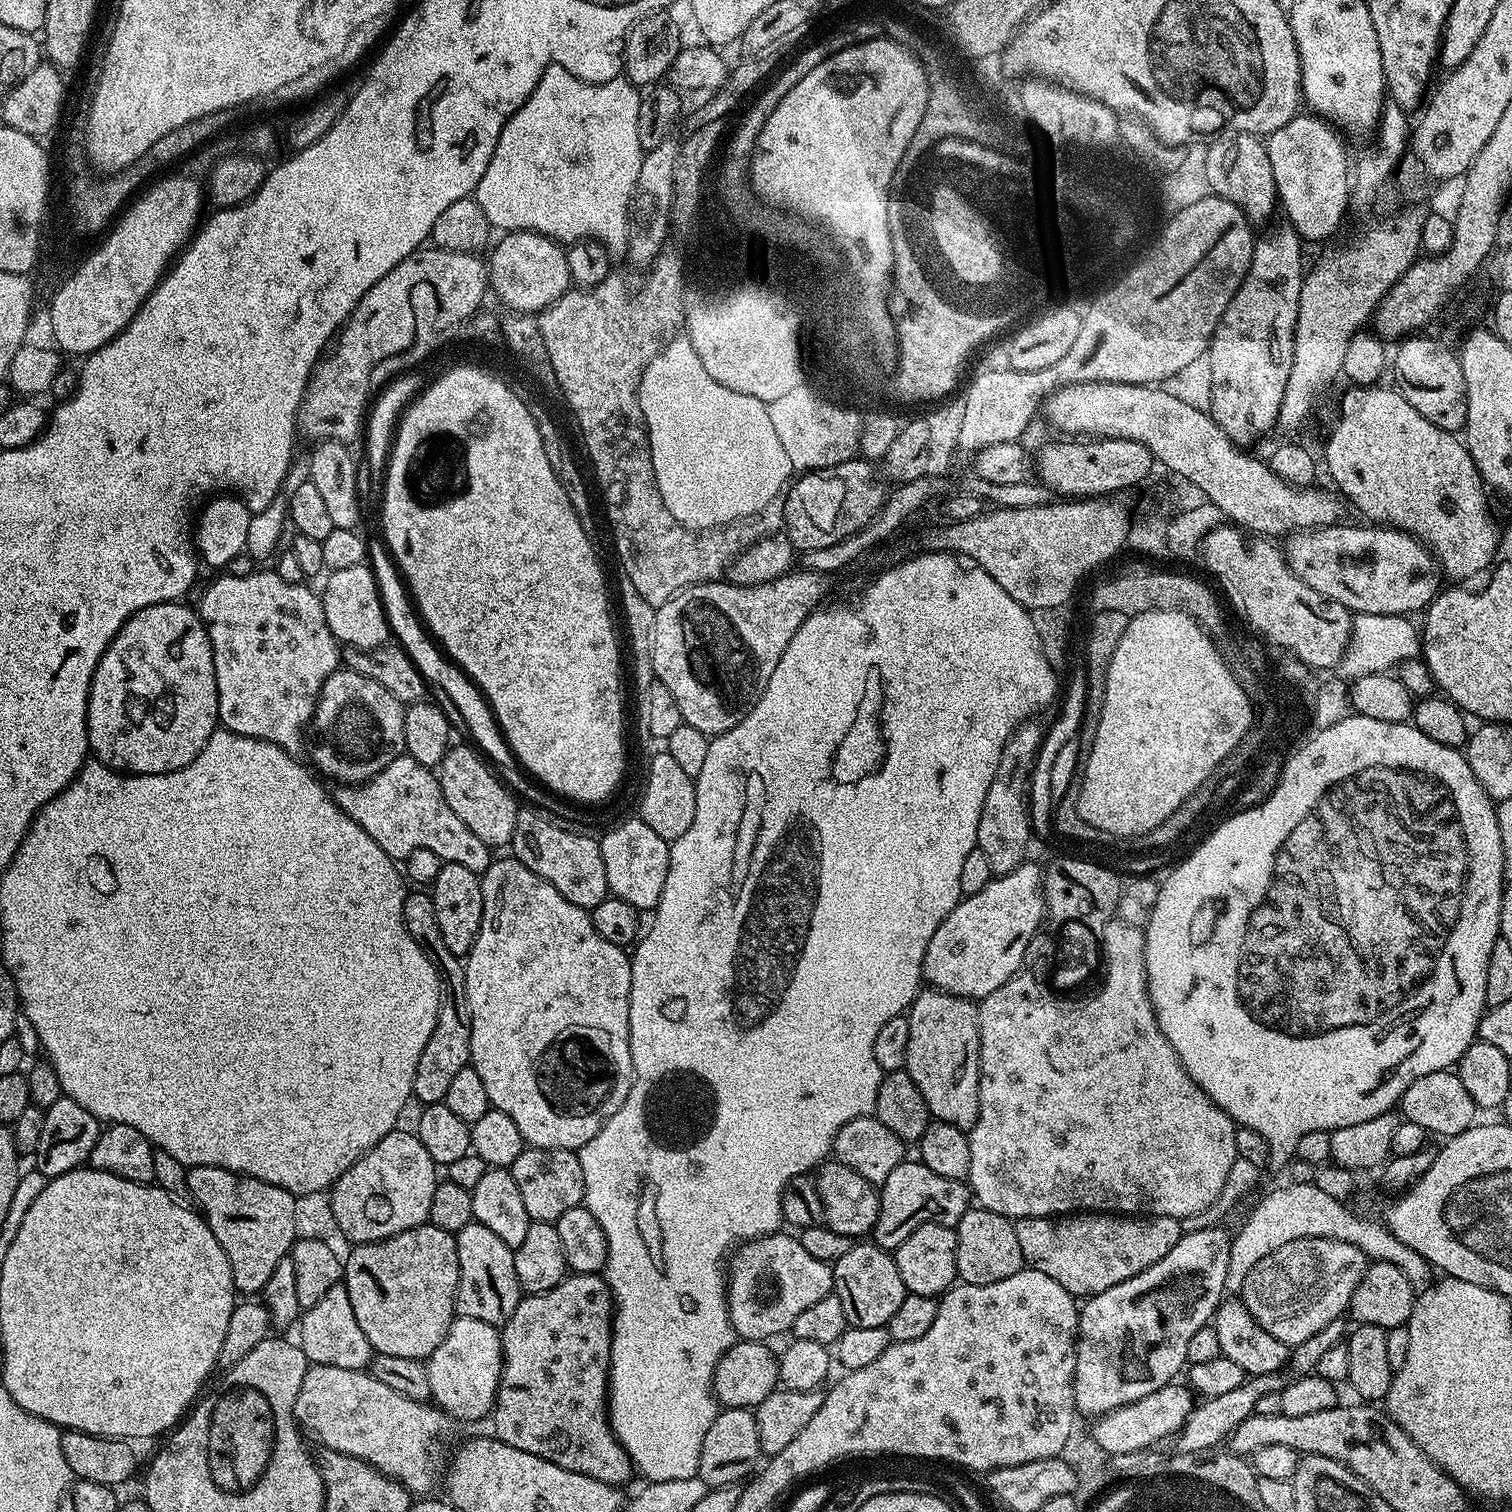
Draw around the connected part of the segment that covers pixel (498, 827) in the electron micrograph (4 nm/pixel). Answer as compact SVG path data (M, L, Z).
M449 747L448 753L442 758L438 766L442 794L450 810L454 810L454 814L458 814L458 818L462 818L462 822L466 822L466 826L470 826L470 830L474 830L474 834L478 834L478 838L482 838L482 842L486 842L489 848L507 849L511 845L516 825L517 797L493 771L489 761L475 747L467 747Z

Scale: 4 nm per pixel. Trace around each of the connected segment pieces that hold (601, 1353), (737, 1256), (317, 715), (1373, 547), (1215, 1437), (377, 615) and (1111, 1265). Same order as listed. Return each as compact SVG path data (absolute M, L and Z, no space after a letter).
M569 1274L558 1286L545 1292L533 1292L518 1302L514 1314L502 1325L500 1341L504 1351L504 1369L496 1391L496 1406L490 1413L495 1439L538 1454L562 1470L598 1478L598 1482L624 1486L634 1476L627 1450L616 1440L608 1423L608 1370L612 1366L612 1291L603 1275Z
M773 1234L760 1236L737 1247L731 1253L730 1263L726 1268L726 1291L728 1294L728 1317L732 1328L740 1340L771 1341L771 1336L779 1332L787 1333L792 1327L794 1318L802 1314L818 1298L826 1298L833 1291L832 1264L827 1260L819 1260L810 1255L795 1235Z
M337 670L322 686L310 725L310 748L317 773L325 772L337 785L365 784L404 751L405 705L370 678Z
M1337 522L1328 525L1327 528L1313 528L1303 532L1293 532L1287 537L1286 555L1288 557L1288 565L1294 570L1294 574L1298 574L1298 578L1302 578L1302 582L1306 582L1306 586L1310 586L1314 590L1318 590L1318 594L1322 594L1326 598L1330 598L1334 602L1338 602L1342 606L1346 606L1356 614L1378 614L1379 616L1403 616L1405 614L1419 613L1421 610L1427 609L1428 605L1436 599L1441 591L1442 572L1438 567L1438 561L1431 551L1425 545L1421 544L1419 539L1411 536L1408 532L1402 532L1398 528L1391 526L1364 526L1368 528L1359 528L1356 524L1344 524L1345 522Z
M1283 1371L1271 1372L1270 1374L1258 1374L1257 1376L1248 1376L1242 1386L1235 1390L1229 1390L1227 1394L1218 1394L1201 1399L1193 1407L1191 1414L1186 1418L1184 1425L1174 1437L1176 1443L1175 1451L1177 1453L1202 1452L1215 1449L1231 1435L1238 1425L1248 1416L1253 1415L1258 1406L1258 1401L1265 1394L1274 1394L1285 1388L1290 1382L1289 1377L1284 1377Z
M367 563L349 566L347 570L328 572L322 599L326 622L334 638L350 648L382 648L390 640L388 620L384 617L384 603L376 585L376 575Z
M1110 1212L1061 1214L1055 1218L1022 1216L1015 1225L1025 1265L1054 1278L1074 1298L1097 1296L1110 1286L1118 1286L1118 1282L1126 1282L1126 1278L1142 1274L1142 1270L1166 1258L1182 1235L1181 1221L1169 1216L1141 1218Z

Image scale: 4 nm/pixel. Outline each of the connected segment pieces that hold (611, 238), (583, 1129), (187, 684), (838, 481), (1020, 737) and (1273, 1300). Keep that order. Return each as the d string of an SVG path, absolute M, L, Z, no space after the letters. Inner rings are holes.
M549 64L548 69L542 74L538 86L534 86L530 98L526 98L523 106L508 119L506 126L502 126L502 134L498 138L498 146L494 146L490 166L486 166L486 174L482 174L482 182L478 182L476 187L474 198L478 202L478 206L482 206L482 214L486 214L489 225L493 229L504 228L500 230L505 233L537 232L564 246L591 238L603 244L609 253L627 253L629 204L636 189L638 173L642 170L645 153L641 143L638 142L638 112L641 99L641 89L627 78L617 78L601 84L588 84L585 80L581 80L579 76L570 74L568 68L563 68L560 64Z
M515 858L493 859L492 864L480 876L482 886L482 922L478 938L468 951L464 964L464 993L468 999L468 1009L472 1015L470 1026L470 1066L478 1070L482 1083L486 1085L489 1105L513 1119L522 1133L525 1145L533 1148L571 1148L579 1150L602 1130L602 1126L626 1102L632 1085L632 1055L630 1054L630 982L632 981L632 961L629 953L614 942L606 942L602 934L594 930L589 909L566 902L546 878L538 878L534 870L522 866Z
M173 602L133 612L92 675L88 695L91 755L115 772L166 774L190 766L219 724L212 647L197 609Z
M853 458L833 468L801 475L791 485L793 488L789 490L788 497L787 492L783 497L783 531L793 549L800 554L821 550L862 530L878 515L885 502L886 487L884 488L883 483L885 481L877 465L867 458Z
M1025 722L1013 732L998 762L994 782L986 792L986 802L982 806L982 818L978 818L978 838L976 847L990 858L990 866L997 876L1013 872L1029 859L1028 843L1034 840L1032 819L1028 817L1028 782L1032 778L1032 767L1040 744L1044 740L1045 729L1036 722Z
M1298 1238L1294 1242L1286 1242L1286 1246L1274 1250L1274 1254L1266 1254L1250 1274L1246 1274L1246 1282L1238 1293L1244 1301L1246 1310L1266 1330L1266 1334L1274 1334L1278 1342L1295 1346L1306 1342L1322 1326L1330 1326L1330 1322L1341 1319L1349 1311L1352 1295L1358 1282L1368 1273L1370 1261L1366 1253L1350 1242L1338 1242L1330 1238Z

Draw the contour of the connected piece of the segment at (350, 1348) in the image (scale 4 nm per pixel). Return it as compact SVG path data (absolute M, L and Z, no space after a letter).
M343 1283L330 1286L326 1295L314 1306L303 1309L298 1320L300 1349L306 1354L309 1365L339 1366L342 1370L365 1371L371 1365L373 1350L370 1338L362 1334L362 1326L358 1326L358 1318L354 1318L354 1306L350 1306L350 1294Z

